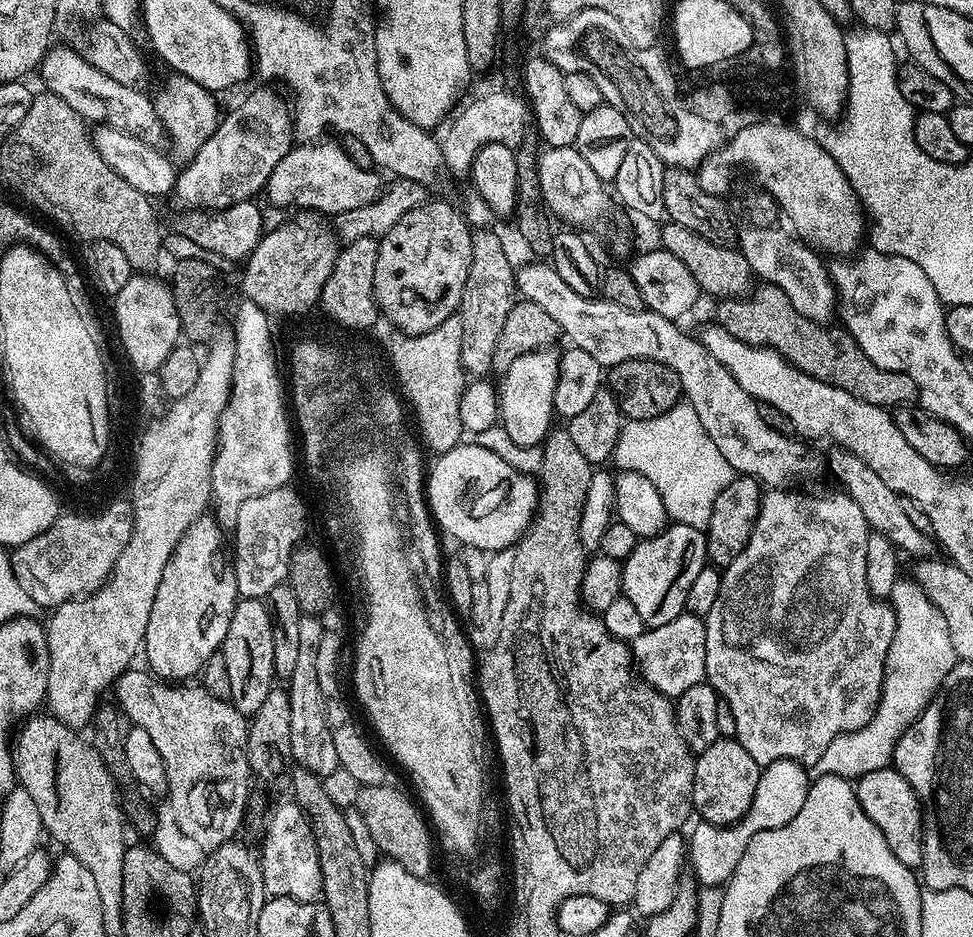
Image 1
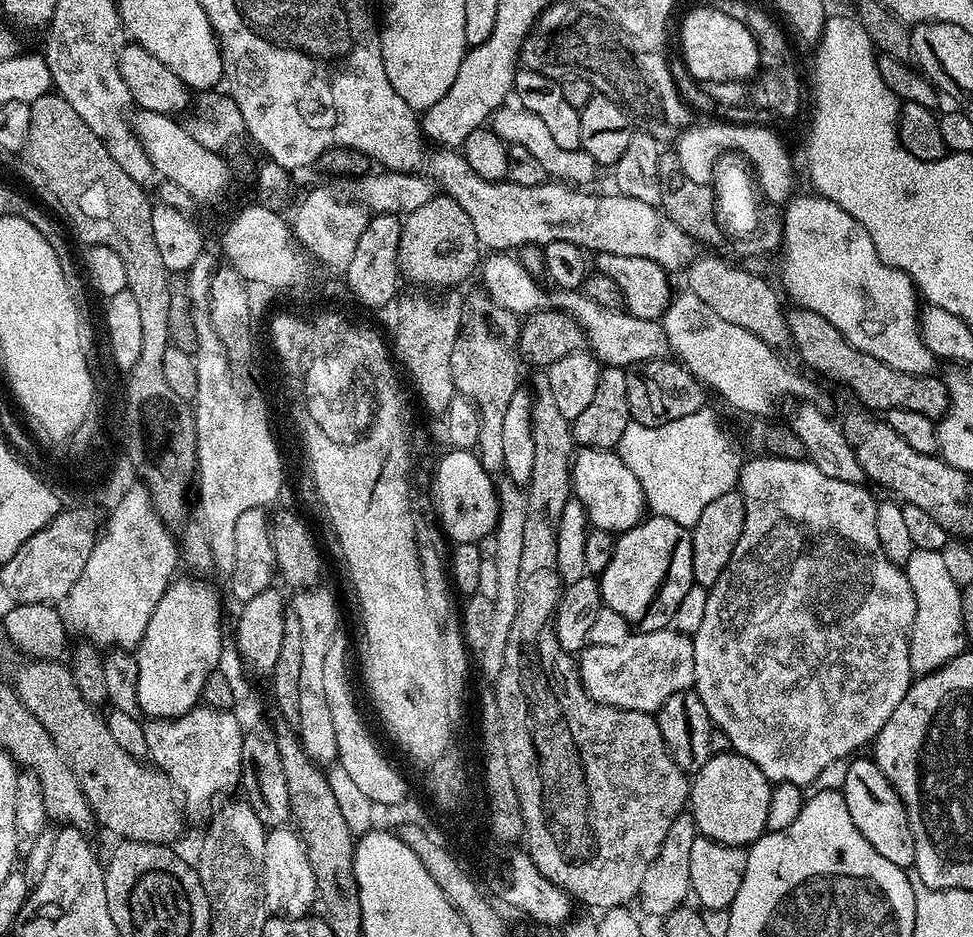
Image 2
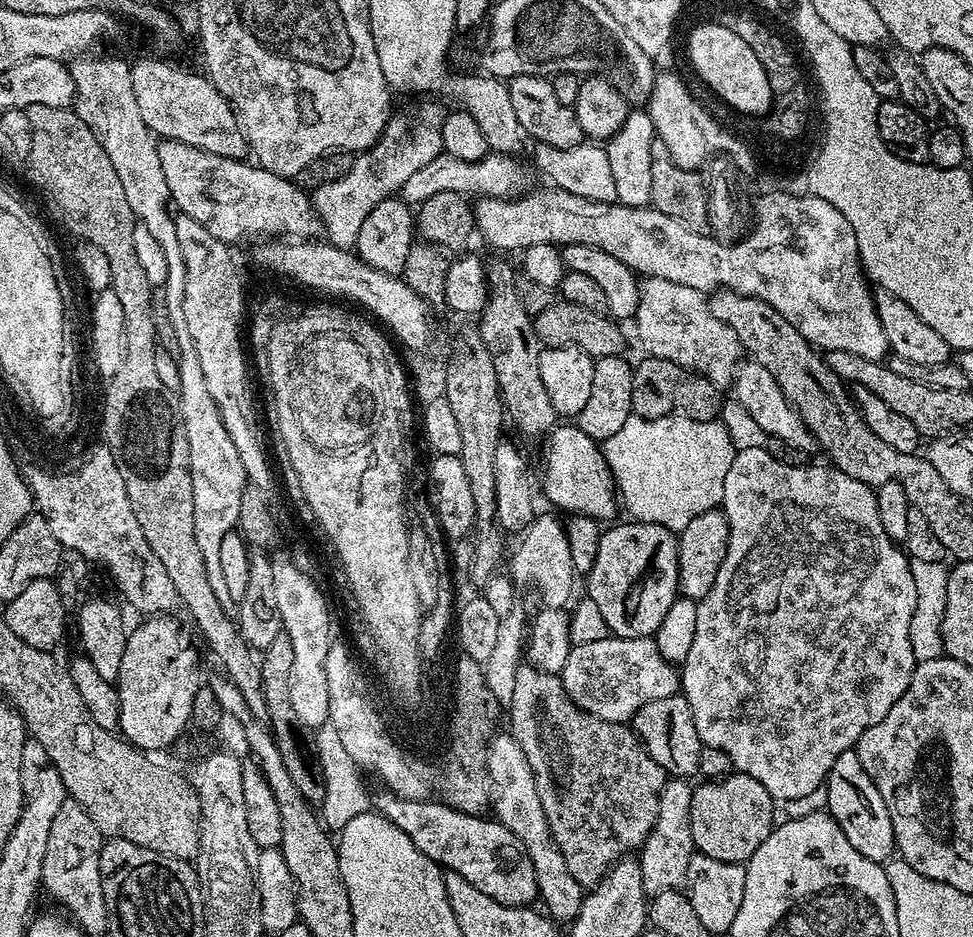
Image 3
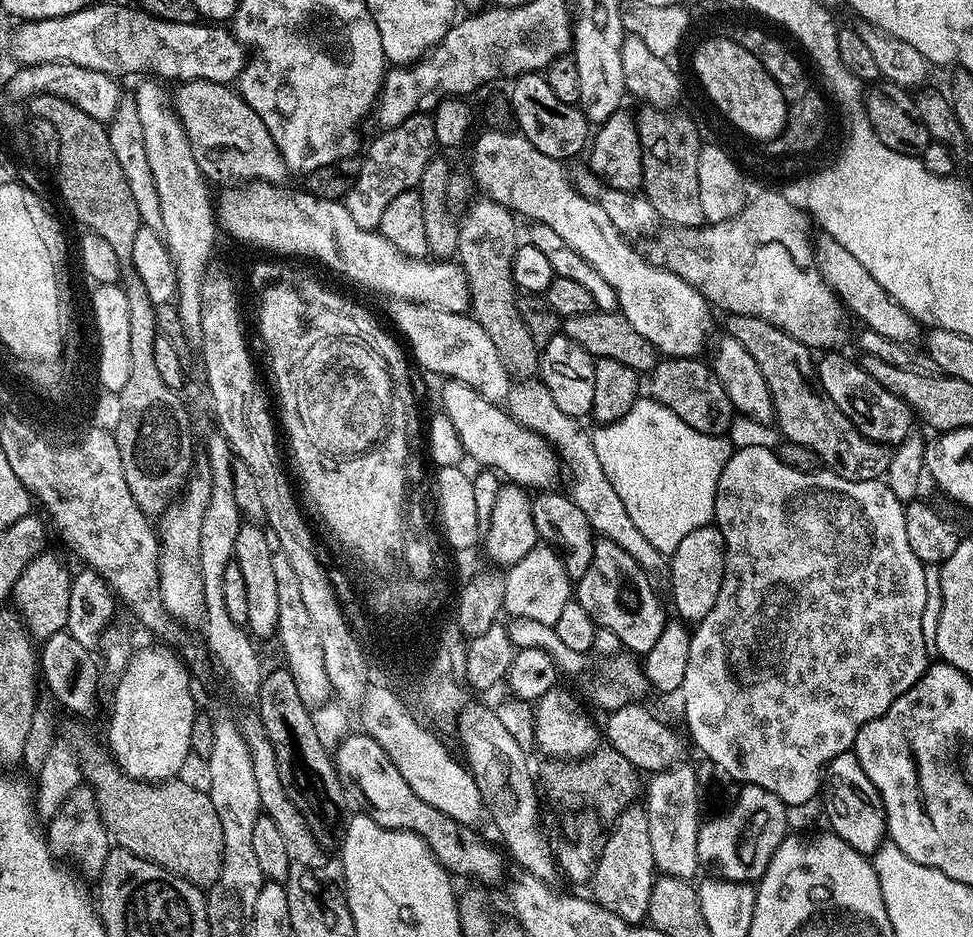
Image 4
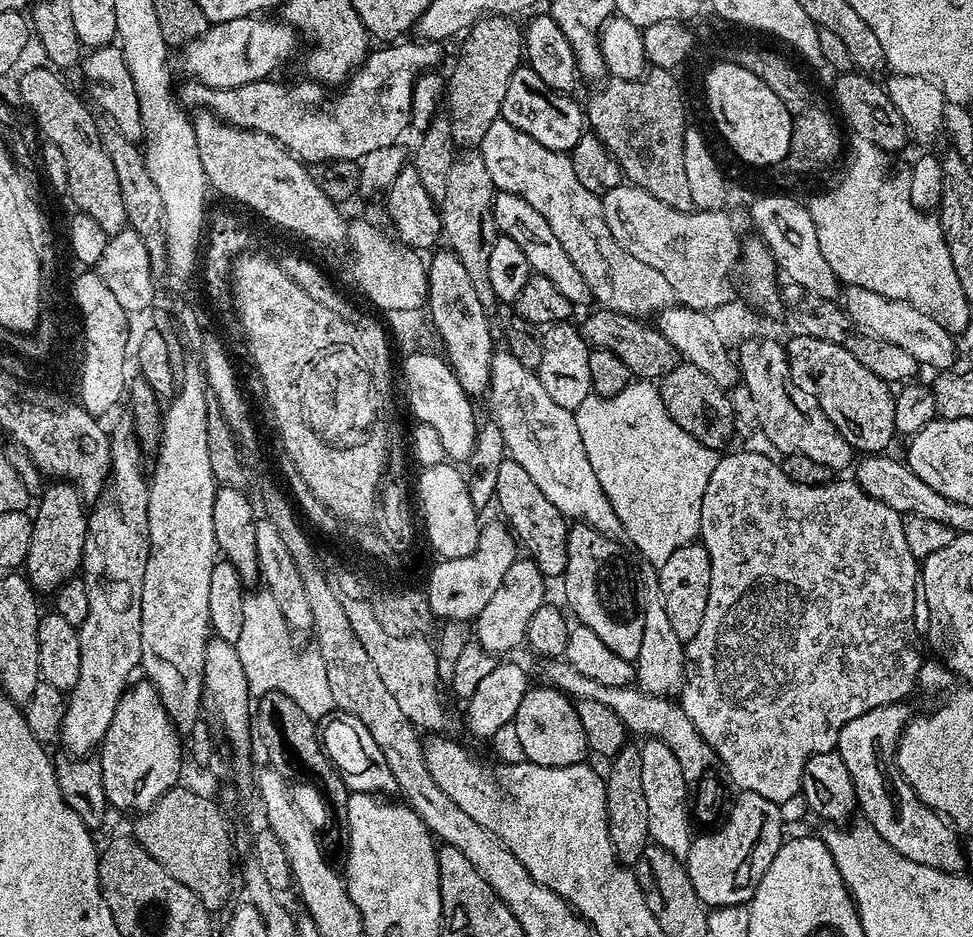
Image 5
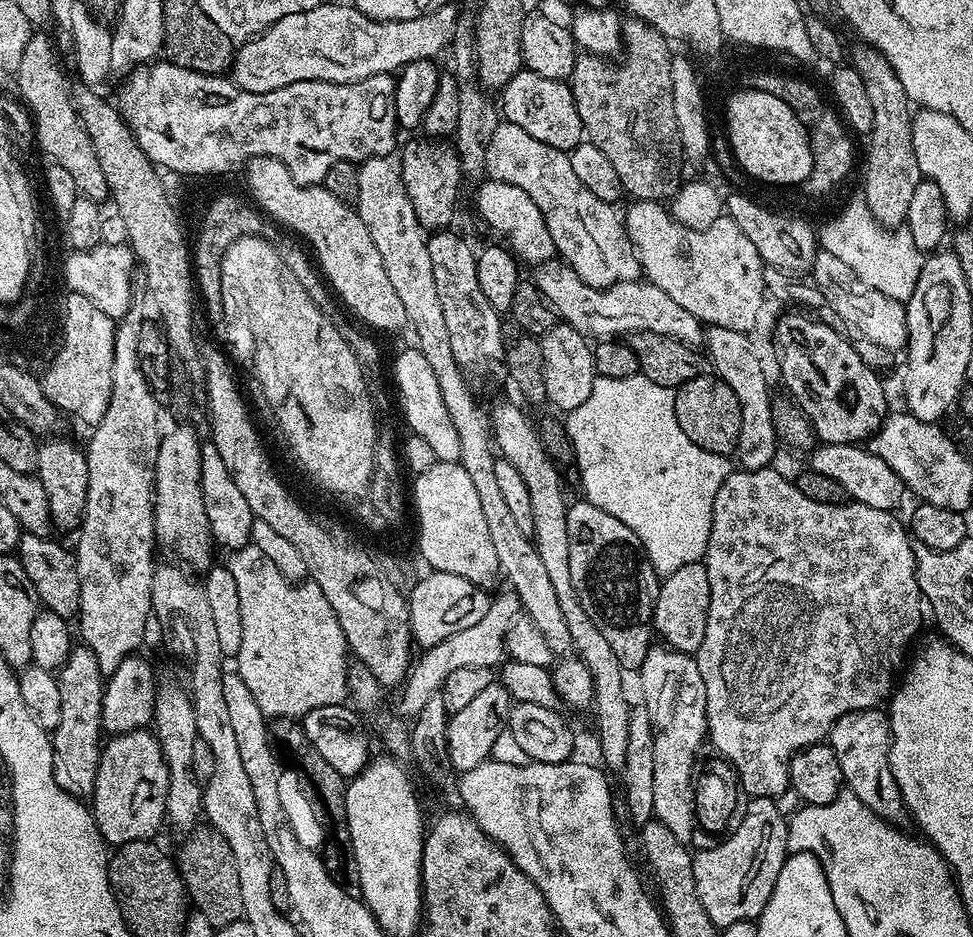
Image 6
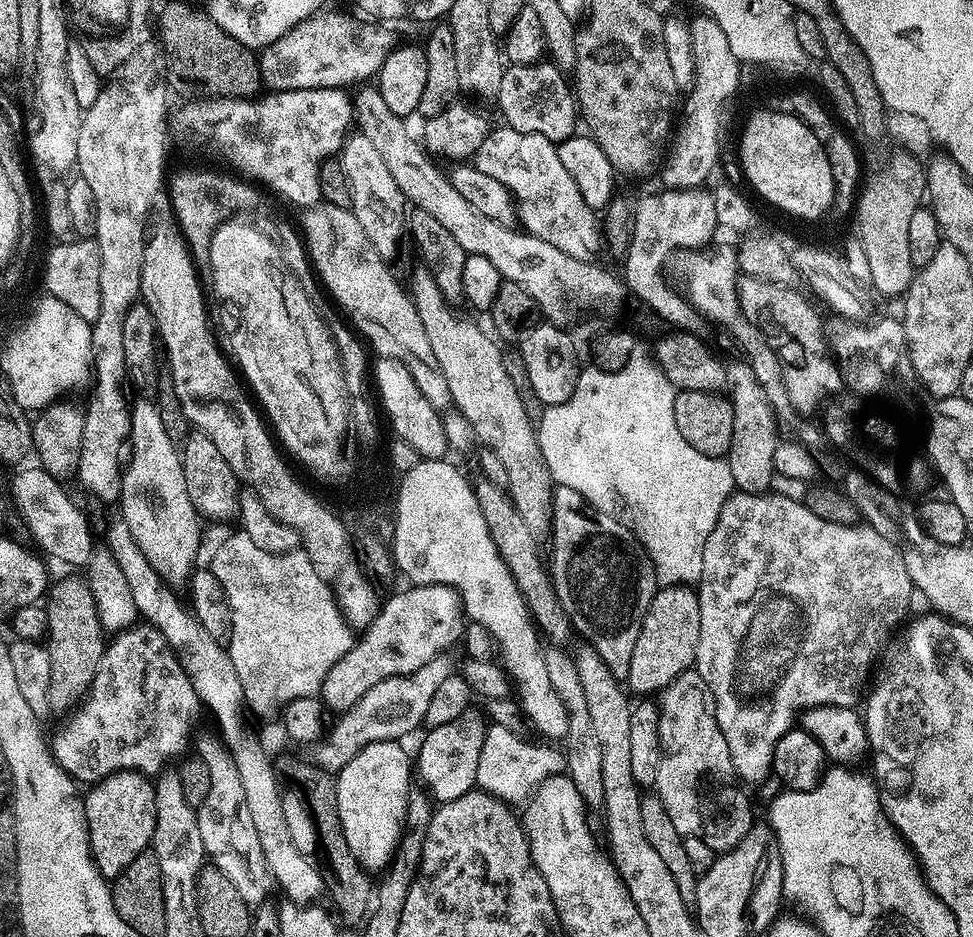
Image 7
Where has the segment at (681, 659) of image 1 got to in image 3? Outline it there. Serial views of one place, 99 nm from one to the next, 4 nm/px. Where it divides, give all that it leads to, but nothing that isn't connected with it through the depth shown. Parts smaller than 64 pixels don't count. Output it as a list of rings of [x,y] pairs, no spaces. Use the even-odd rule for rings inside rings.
[[[609,634],[598,642],[573,644],[566,664],[562,666],[558,675],[568,697],[579,704],[583,711],[615,724],[631,721],[634,713],[642,706],[646,706],[646,702],[654,698],[670,698],[681,691],[677,665],[659,653],[656,641],[651,636],[622,638]]]

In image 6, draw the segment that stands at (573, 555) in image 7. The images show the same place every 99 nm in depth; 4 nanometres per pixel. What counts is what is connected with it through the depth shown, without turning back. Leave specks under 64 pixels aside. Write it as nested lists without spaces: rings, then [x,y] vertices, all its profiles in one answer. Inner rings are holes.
[[[579,503],[571,505],[566,518],[571,582],[580,596],[582,610],[590,614],[598,630],[602,630],[606,642],[610,642],[610,650],[614,650],[620,667],[639,670],[642,662],[646,662],[646,654],[654,640],[651,622],[652,605],[656,603],[658,591],[656,571],[640,551],[639,538],[618,518],[593,504]]]

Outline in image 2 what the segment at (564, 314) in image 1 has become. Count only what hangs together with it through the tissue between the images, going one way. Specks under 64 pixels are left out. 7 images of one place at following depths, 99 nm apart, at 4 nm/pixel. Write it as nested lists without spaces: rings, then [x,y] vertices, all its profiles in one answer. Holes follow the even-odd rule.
[[[492,252],[488,256],[481,263],[480,274],[482,272],[485,293],[496,305],[517,316],[551,307],[570,314],[582,326],[592,354],[605,367],[629,368],[642,361],[665,359],[669,355],[668,339],[659,321],[634,318],[621,309],[600,306],[579,289],[555,289],[548,294],[511,253]]]

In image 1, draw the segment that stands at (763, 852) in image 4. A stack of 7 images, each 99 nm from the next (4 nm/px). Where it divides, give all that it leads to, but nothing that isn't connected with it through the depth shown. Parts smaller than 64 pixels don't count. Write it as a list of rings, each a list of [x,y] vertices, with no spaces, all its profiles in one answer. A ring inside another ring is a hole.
[[[719,739],[696,756],[696,789],[692,791],[692,807],[703,823],[737,824],[750,810],[754,802],[754,790],[758,790],[762,766],[750,758],[750,753],[733,739]]]

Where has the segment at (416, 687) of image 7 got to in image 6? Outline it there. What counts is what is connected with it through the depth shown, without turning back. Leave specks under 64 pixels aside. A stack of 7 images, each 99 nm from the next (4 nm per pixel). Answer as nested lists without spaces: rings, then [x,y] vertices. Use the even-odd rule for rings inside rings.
[[[514,594],[500,596],[491,601],[482,614],[481,620],[474,626],[462,630],[458,634],[450,634],[442,642],[438,642],[433,648],[427,649],[423,653],[424,657],[417,659],[413,663],[400,692],[400,708],[405,712],[403,715],[408,718],[414,718],[430,702],[430,698],[436,692],[441,691],[446,678],[459,668],[486,668],[495,669],[506,660],[505,636],[507,628],[518,616],[521,611],[520,600]]]

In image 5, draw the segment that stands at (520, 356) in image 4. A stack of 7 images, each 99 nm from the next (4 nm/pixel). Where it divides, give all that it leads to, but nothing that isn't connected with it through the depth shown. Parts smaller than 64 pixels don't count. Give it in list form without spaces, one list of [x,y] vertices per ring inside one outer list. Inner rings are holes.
[[[472,154],[469,160],[461,159],[456,171],[456,184],[452,196],[442,208],[442,232],[447,247],[466,266],[473,282],[478,286],[488,284],[488,267],[494,246],[498,239],[498,229],[492,204],[498,191],[492,181],[490,170],[486,170],[483,156]]]

